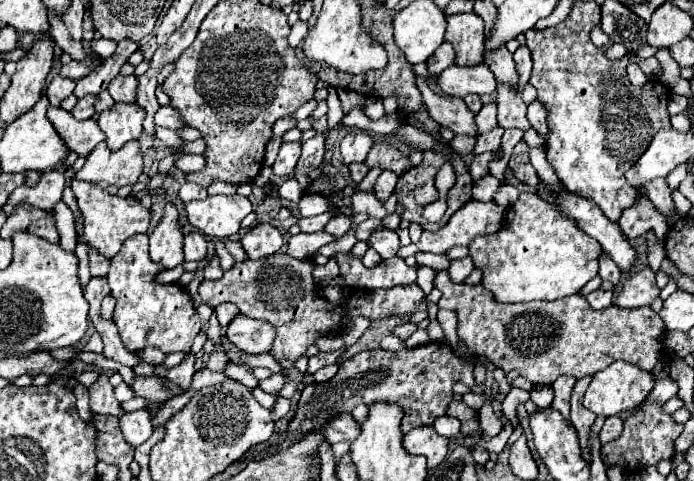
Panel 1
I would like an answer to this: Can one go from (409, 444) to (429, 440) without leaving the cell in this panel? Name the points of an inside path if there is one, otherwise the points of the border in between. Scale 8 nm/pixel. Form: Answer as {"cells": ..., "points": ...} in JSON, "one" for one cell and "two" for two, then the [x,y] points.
{"cells":"one","points":[[419,440]]}

